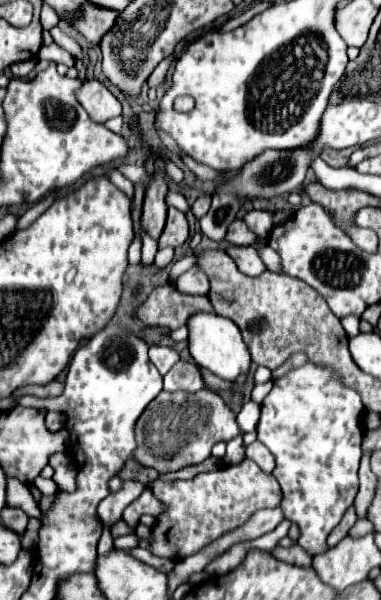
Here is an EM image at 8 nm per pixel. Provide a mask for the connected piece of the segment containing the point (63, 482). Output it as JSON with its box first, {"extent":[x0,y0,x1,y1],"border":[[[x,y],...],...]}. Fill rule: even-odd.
{"extent":[49,453,77,493],"border":[[[65,453],[55,455],[55,457],[51,457],[49,465],[55,471],[53,473],[53,481],[57,483],[57,489],[73,493],[77,489],[77,483],[75,483],[77,469],[75,469],[75,463],[69,459],[69,455],[65,455]]]}

